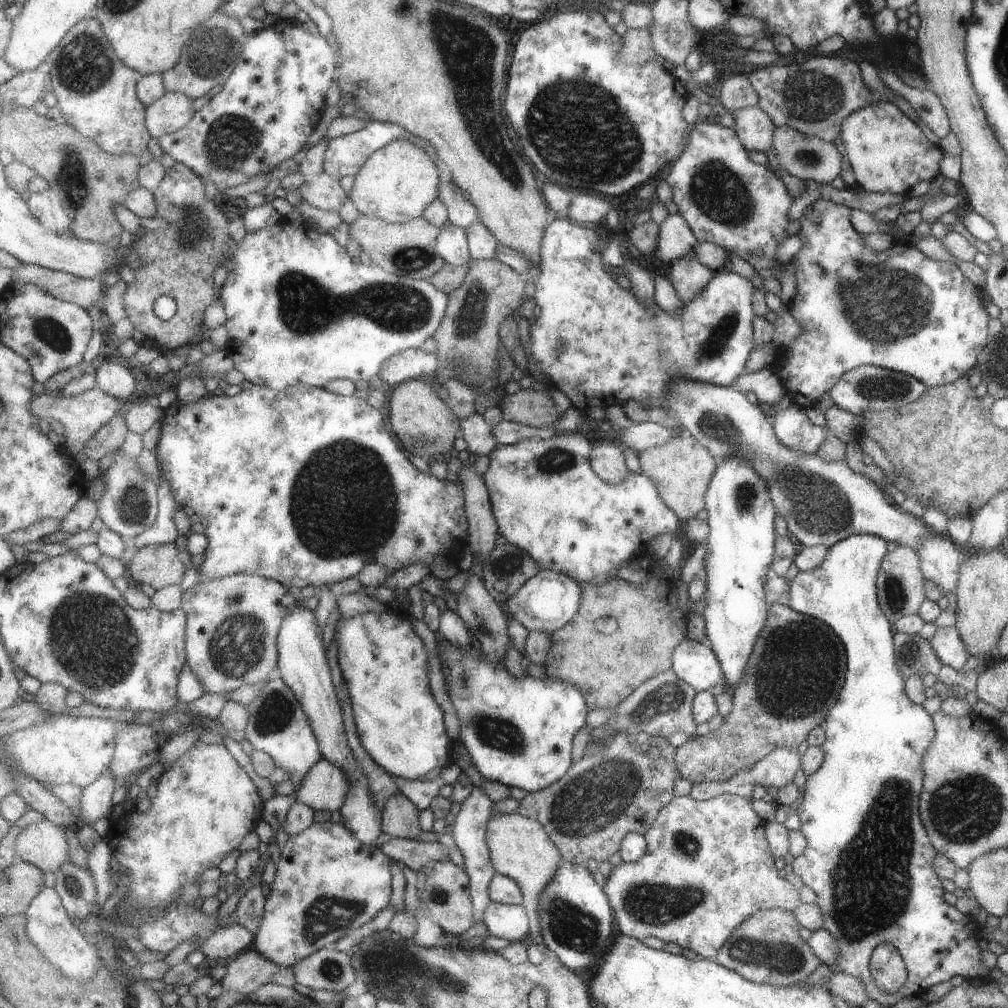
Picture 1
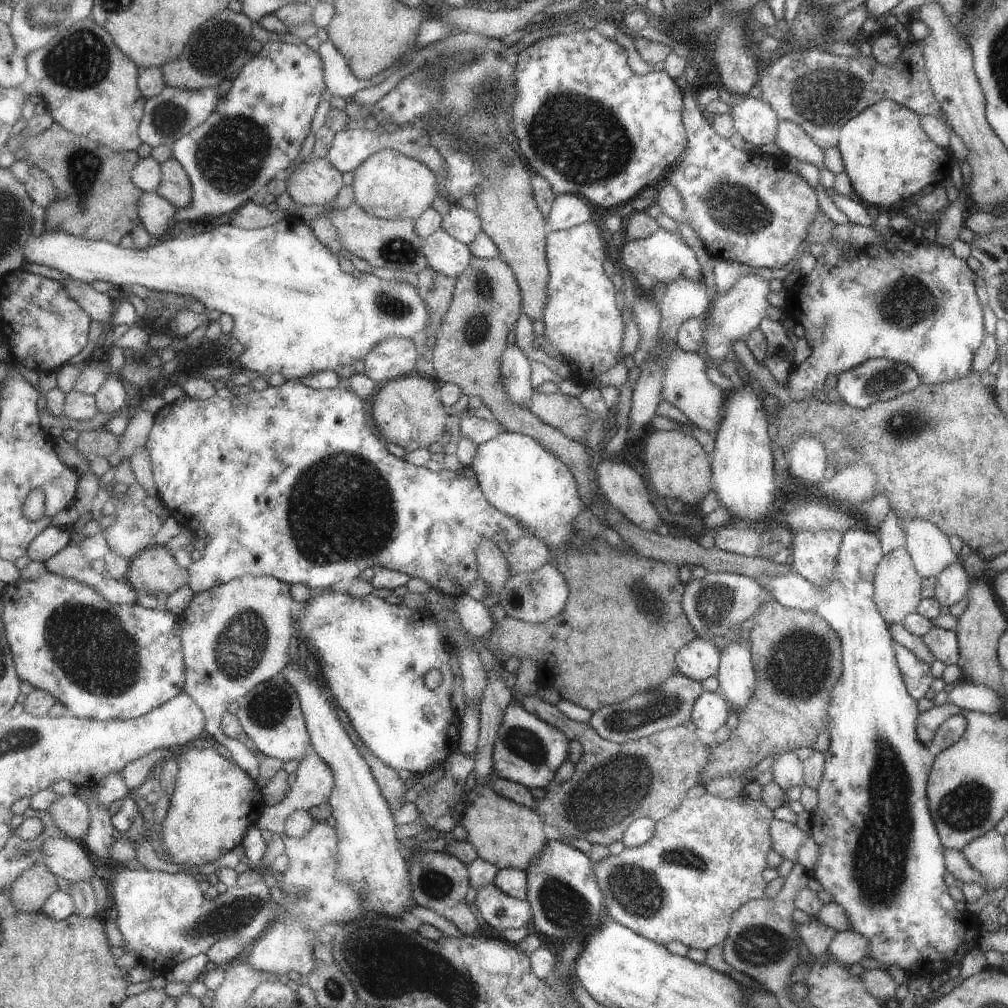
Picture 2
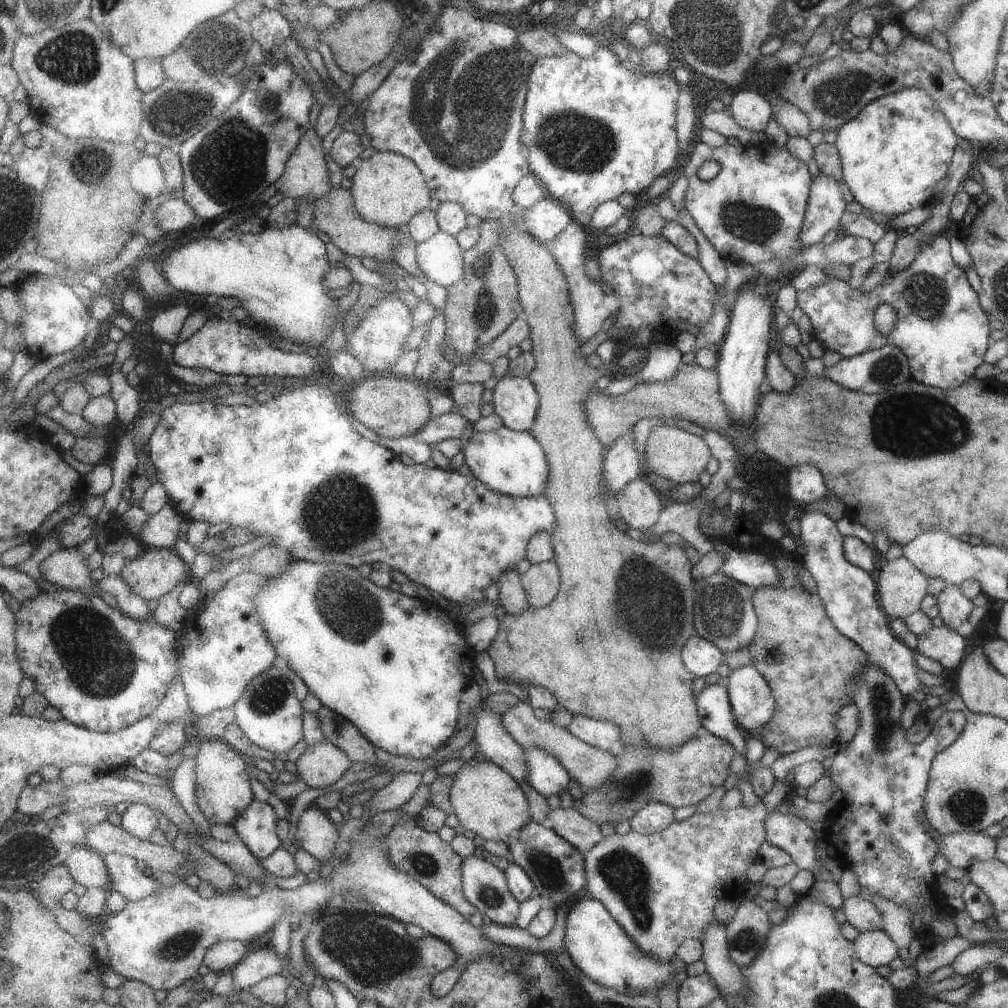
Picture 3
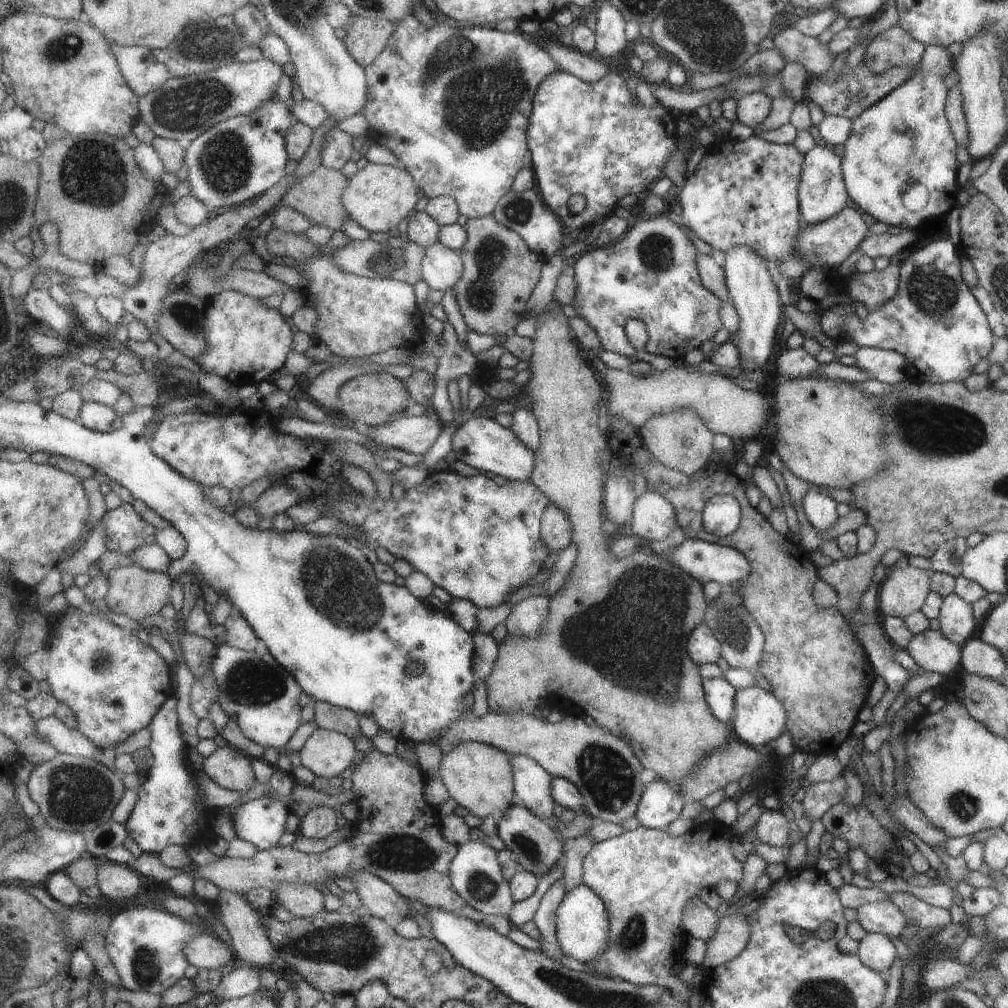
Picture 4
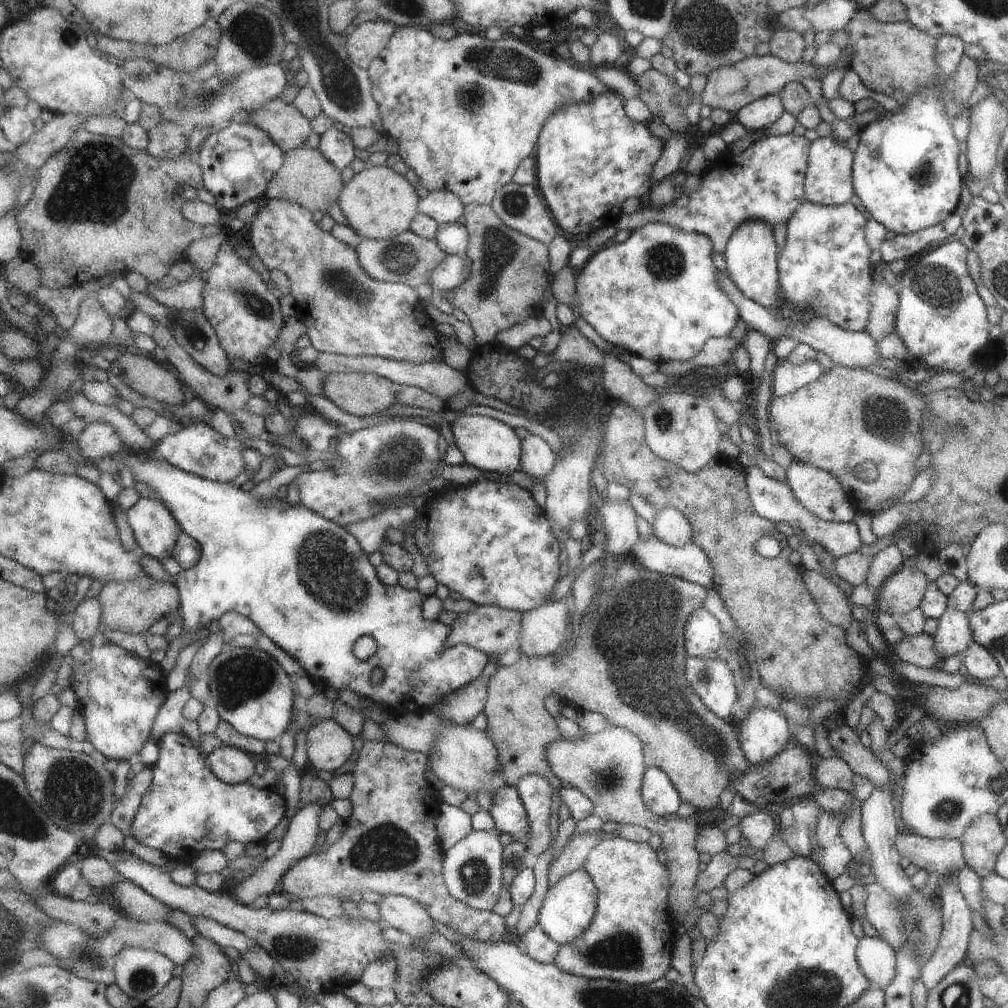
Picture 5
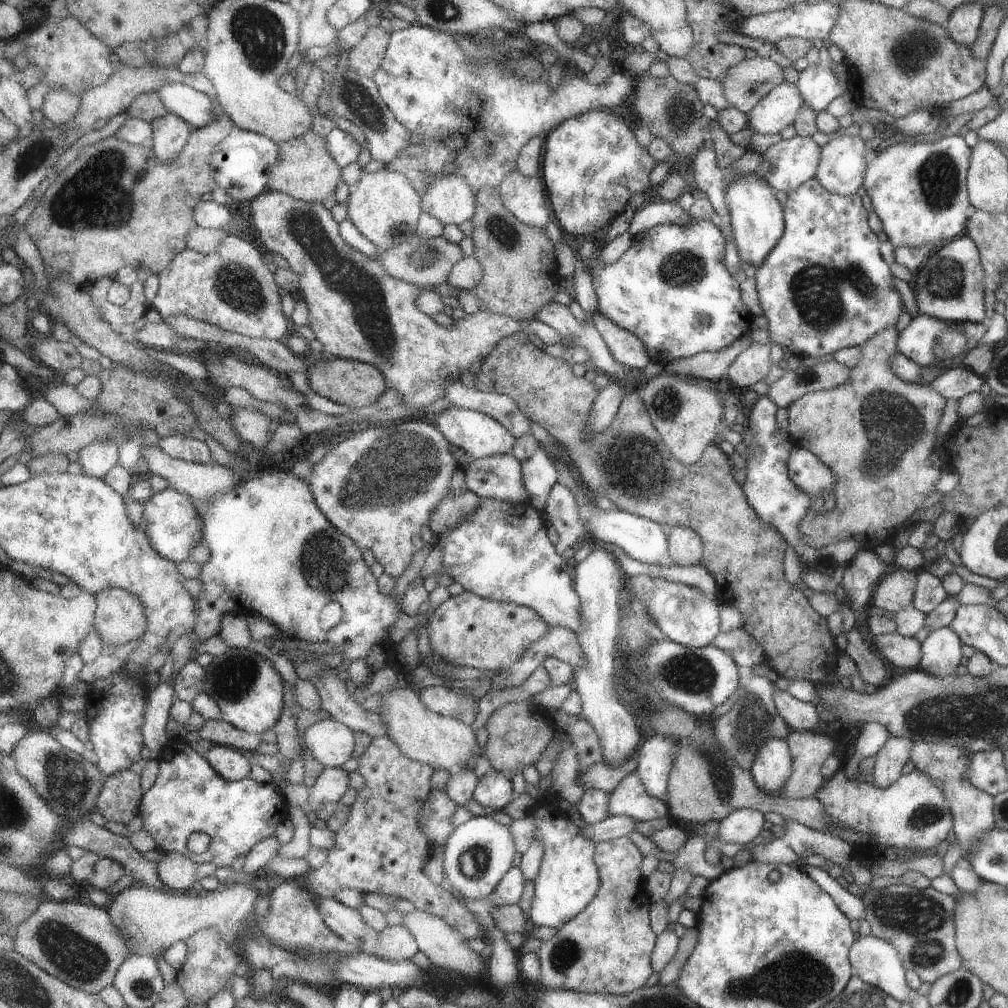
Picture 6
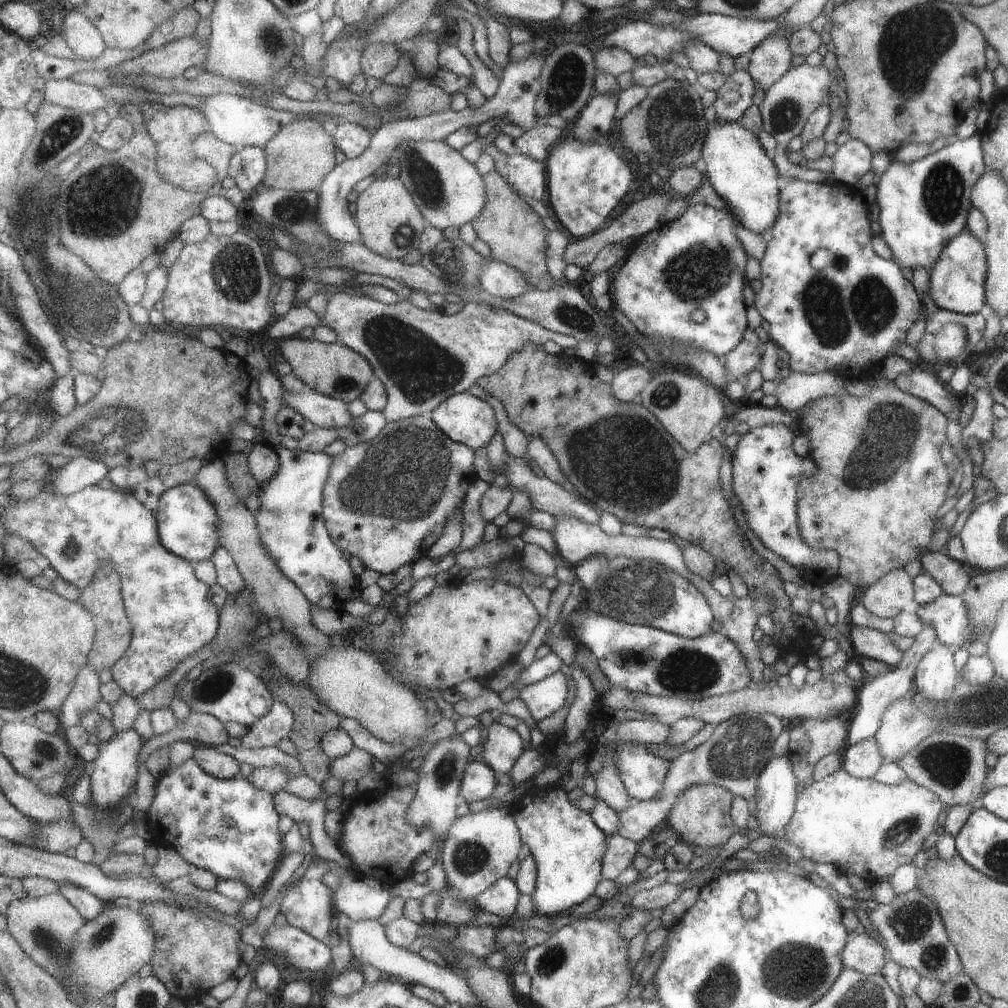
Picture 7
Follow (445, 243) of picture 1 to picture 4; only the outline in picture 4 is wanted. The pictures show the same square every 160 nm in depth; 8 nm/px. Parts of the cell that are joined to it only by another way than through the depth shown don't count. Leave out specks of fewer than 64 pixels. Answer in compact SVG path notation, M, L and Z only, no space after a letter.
M437 242L425 248L421 272L430 289L447 291L464 276L464 260L459 251Z

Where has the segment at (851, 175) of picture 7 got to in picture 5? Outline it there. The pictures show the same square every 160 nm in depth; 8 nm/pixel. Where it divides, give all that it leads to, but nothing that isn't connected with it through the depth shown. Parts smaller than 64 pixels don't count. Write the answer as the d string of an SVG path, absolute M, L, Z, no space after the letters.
M834 136L817 137L810 142L808 163L804 170L802 200L817 205L837 206L849 201L853 196L851 165L854 152L845 142L836 140Z

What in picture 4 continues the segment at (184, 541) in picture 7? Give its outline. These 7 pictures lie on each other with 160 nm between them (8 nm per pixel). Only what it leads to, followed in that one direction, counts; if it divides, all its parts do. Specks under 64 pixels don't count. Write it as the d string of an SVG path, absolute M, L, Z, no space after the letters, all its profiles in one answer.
M124 503L119 508L108 511L101 520L106 548L124 554L133 552L145 544L155 543L155 526L141 518L133 504Z

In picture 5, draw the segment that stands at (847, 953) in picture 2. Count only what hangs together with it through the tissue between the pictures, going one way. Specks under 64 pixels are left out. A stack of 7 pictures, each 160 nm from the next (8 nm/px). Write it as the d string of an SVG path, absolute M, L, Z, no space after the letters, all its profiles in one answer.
M862 937L854 950L854 957L861 974L871 986L887 988L894 979L896 952L883 939Z

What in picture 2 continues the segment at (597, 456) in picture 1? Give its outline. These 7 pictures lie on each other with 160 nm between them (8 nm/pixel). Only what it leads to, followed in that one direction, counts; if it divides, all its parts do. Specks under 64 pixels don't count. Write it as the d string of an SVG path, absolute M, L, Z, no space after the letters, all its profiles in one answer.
M602 458L596 468L600 494L605 497L604 502L615 510L621 511L631 522L634 522L642 531L653 531L660 524L659 513L651 503L649 486L643 478L643 474L637 472L637 468L615 462L615 460Z

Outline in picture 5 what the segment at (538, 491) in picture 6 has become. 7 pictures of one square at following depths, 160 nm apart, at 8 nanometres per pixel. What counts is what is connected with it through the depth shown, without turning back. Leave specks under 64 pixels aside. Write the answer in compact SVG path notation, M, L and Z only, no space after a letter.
M528 433L524 442L522 454L522 470L536 483L542 482L544 478L553 472L558 461L558 454L551 450L551 446L535 434Z

